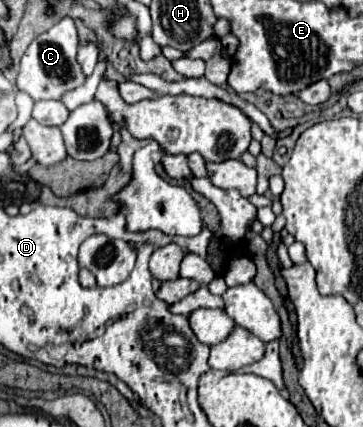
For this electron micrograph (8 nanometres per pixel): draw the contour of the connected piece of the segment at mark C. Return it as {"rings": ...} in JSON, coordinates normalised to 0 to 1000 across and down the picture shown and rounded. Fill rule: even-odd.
{"rings":[[[179,40],[80,105],[52,152],[47,208],[69,213],[85,232],[107,237],[107,232],[168,232],[185,213],[223,204],[234,194],[234,176],[212,143],[212,115],[218,87],[207,54],[201,44]]]}

